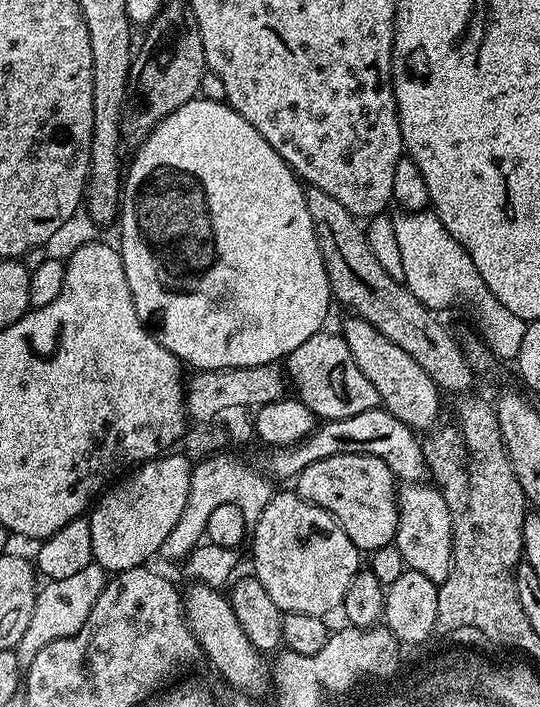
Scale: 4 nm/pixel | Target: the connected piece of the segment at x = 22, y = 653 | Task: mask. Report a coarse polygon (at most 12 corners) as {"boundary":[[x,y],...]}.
{"boundary":[[100,564],[47,581],[15,646],[21,667],[82,628],[108,581]]}

